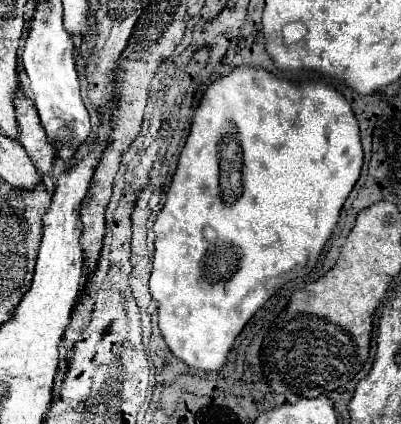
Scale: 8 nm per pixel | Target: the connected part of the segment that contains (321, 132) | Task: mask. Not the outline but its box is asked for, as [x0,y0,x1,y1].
[149,64,363,370]

